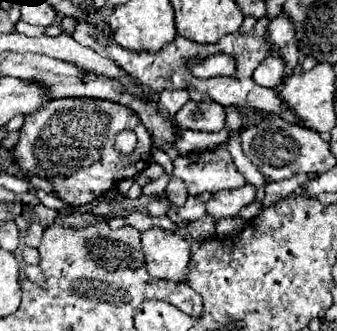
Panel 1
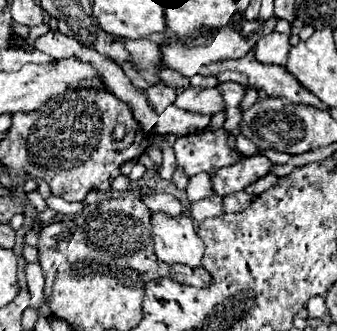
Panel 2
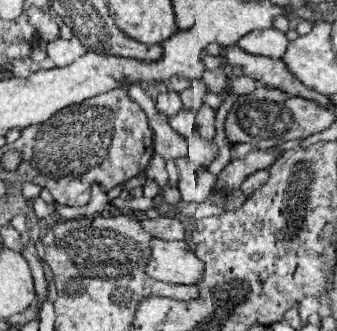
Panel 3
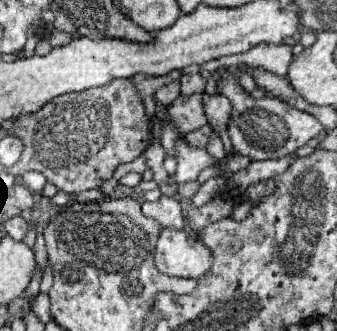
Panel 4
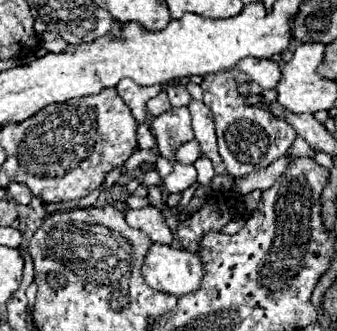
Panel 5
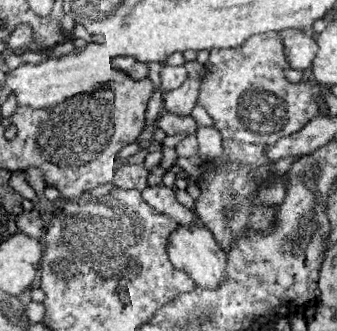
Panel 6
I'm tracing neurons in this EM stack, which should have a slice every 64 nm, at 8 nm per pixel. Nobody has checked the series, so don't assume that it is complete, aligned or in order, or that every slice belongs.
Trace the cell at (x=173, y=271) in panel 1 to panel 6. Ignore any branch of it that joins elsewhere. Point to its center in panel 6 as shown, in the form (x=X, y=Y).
(x=193, y=249)

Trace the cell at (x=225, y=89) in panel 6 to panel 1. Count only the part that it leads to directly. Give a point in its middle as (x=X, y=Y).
(x=280, y=151)

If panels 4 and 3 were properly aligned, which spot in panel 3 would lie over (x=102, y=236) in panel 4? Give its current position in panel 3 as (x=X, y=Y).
(x=98, y=250)

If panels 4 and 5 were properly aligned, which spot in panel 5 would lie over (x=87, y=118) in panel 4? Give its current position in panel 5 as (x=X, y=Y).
(x=73, y=126)

